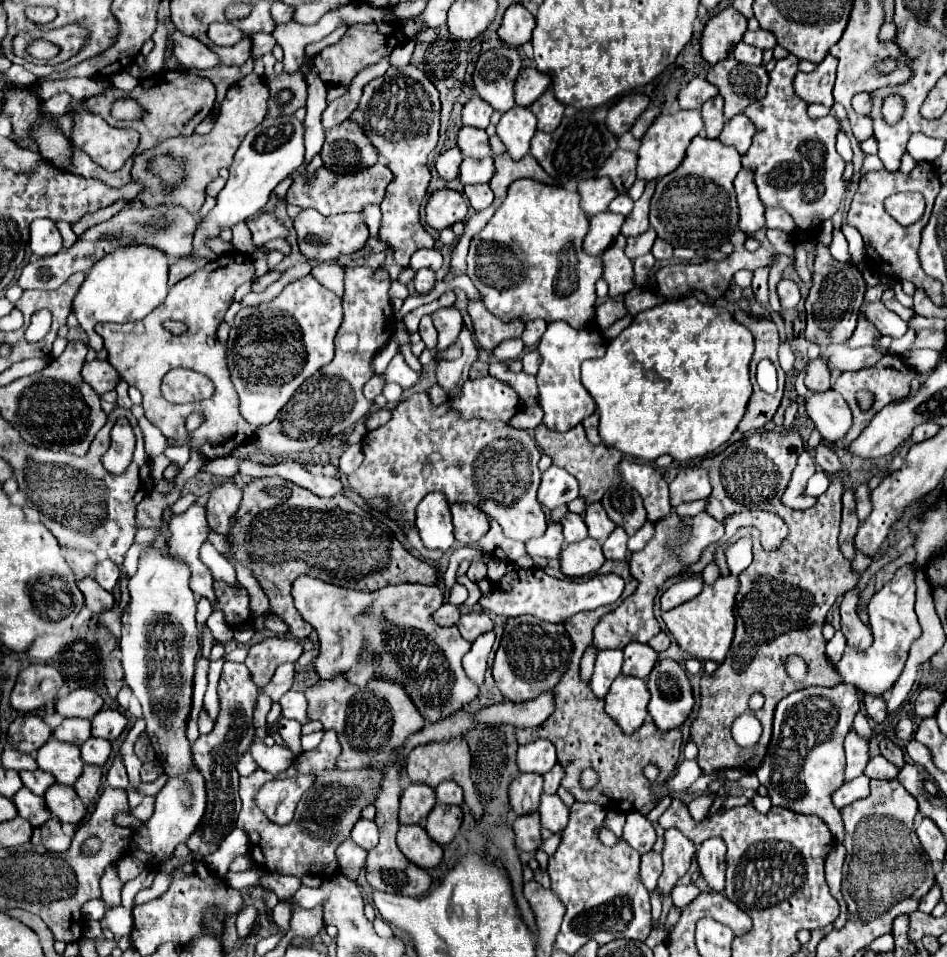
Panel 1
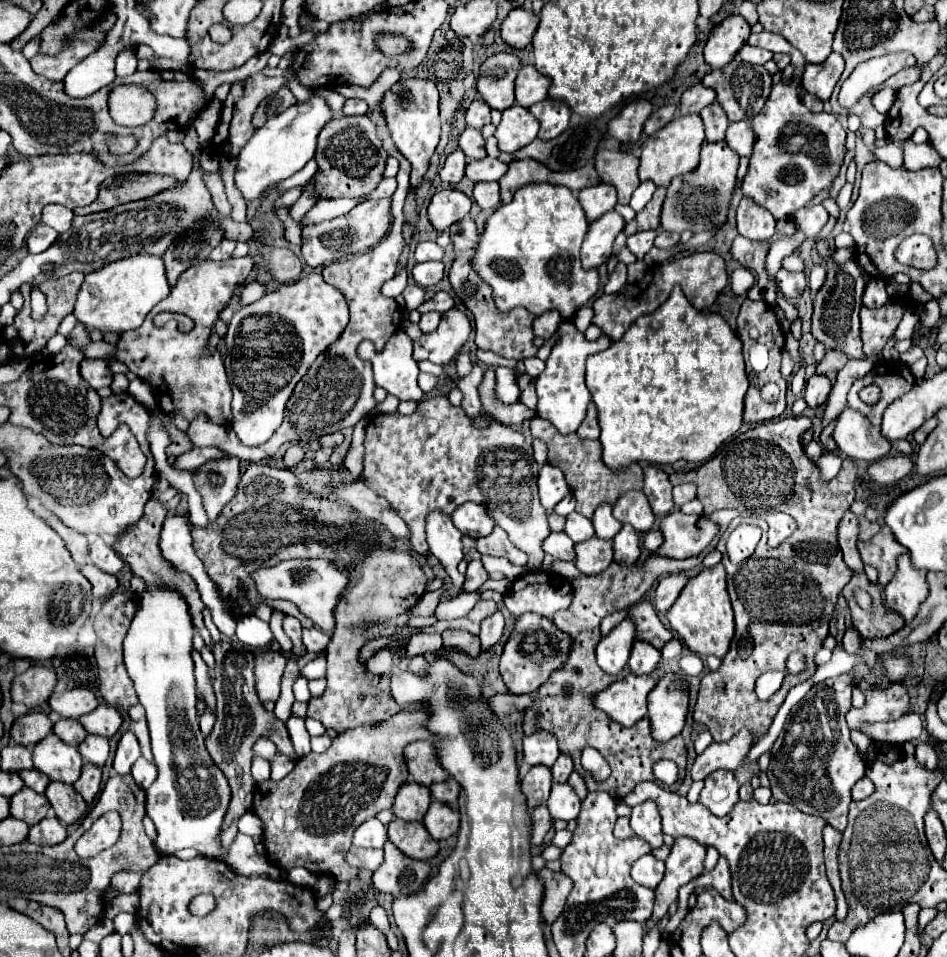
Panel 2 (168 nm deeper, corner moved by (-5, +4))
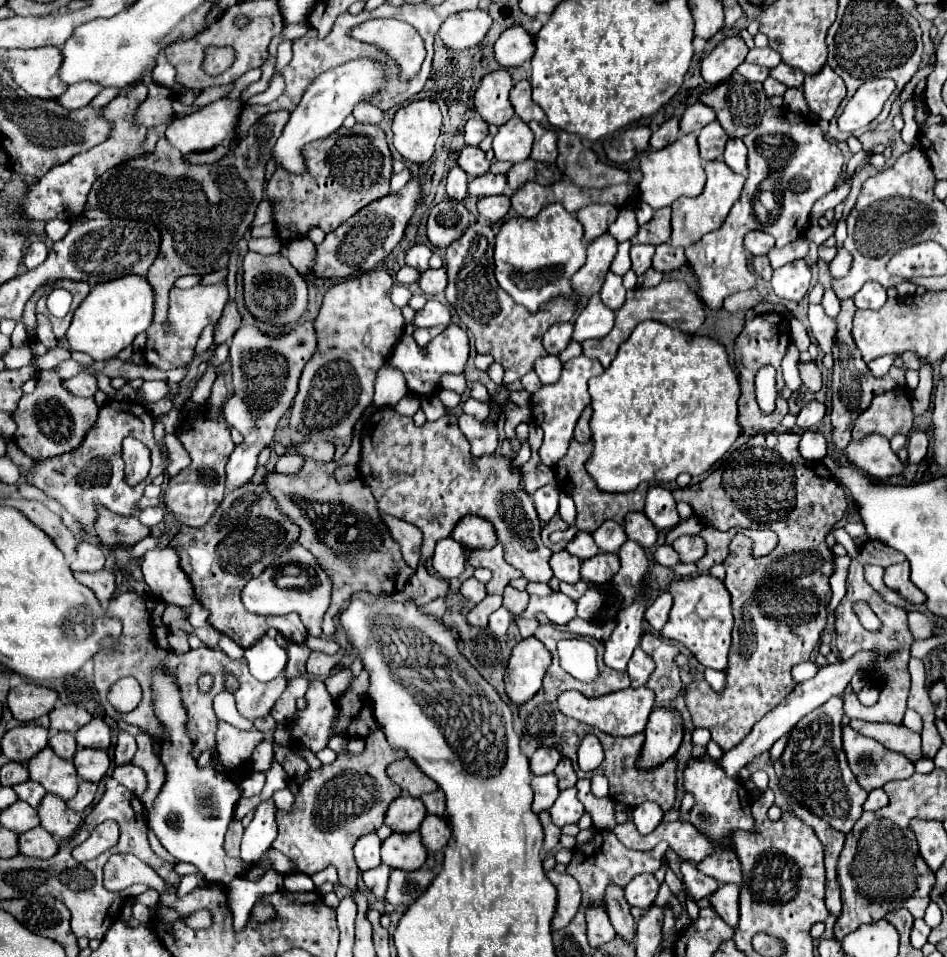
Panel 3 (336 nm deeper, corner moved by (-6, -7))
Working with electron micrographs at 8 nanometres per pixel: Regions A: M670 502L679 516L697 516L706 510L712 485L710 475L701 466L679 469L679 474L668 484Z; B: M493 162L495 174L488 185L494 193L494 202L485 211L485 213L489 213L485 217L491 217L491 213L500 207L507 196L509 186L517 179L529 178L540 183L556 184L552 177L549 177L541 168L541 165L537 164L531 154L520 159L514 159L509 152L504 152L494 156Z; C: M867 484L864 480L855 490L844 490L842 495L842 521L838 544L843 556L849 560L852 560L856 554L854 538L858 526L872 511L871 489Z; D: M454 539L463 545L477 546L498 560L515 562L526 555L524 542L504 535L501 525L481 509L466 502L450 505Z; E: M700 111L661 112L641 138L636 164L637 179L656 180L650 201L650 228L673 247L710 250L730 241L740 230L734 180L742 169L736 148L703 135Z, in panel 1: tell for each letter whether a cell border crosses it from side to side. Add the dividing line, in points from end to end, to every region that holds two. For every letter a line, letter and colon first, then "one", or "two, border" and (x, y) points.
A: two, border (707, 498), (702, 497), (680, 502), (673, 508)
B: one
C: two, border (854, 490), (855, 512), (860, 521)
D: two, border (489, 518), (489, 528), (478, 540), (477, 545)
E: two, border (702, 134), (697, 134), (690, 141), (684, 156), (676, 167), (656, 180)

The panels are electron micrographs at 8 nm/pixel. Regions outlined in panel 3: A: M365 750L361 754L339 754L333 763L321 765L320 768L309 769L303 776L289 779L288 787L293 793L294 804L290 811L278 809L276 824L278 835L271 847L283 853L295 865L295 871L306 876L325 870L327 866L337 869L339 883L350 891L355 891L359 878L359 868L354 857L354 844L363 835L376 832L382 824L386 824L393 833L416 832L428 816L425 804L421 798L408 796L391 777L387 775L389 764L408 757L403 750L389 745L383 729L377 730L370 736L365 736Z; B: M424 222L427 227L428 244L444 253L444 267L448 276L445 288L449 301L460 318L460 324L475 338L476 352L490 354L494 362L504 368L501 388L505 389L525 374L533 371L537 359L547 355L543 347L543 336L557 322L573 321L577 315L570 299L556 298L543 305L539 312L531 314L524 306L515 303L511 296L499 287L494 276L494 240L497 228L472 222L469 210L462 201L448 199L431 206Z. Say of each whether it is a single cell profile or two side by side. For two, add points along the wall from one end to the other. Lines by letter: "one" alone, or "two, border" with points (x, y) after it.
A: two, border (402, 794), (386, 809), (384, 823)
B: two, border (471, 221), (465, 231), (450, 242), (444, 253)

